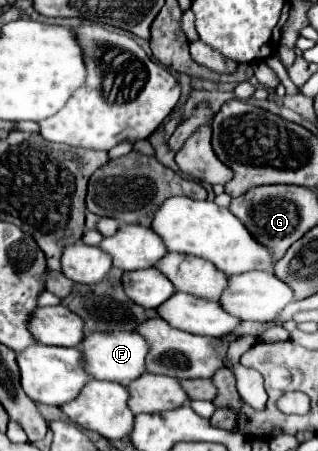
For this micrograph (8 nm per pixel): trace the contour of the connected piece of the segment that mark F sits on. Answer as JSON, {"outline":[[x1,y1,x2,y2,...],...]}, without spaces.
{"outline":[[89,333,81,349,87,361,87,371,93,379,129,385,147,371,145,359,149,353,149,343,139,333]]}

